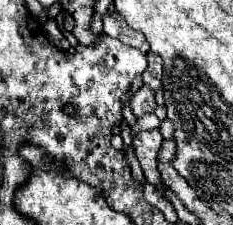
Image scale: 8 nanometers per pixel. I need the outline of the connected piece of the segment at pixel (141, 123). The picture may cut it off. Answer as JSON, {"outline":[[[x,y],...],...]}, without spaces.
{"outline":[[[148,113],[142,118],[137,119],[136,124],[132,127],[132,136],[135,136],[140,131],[159,128],[161,121],[154,113]]]}

